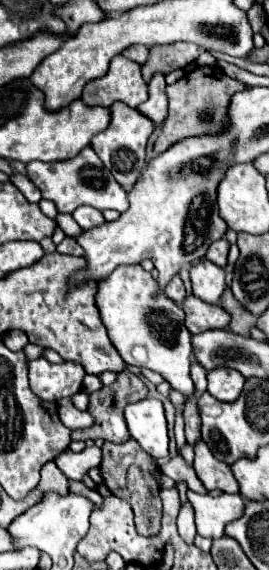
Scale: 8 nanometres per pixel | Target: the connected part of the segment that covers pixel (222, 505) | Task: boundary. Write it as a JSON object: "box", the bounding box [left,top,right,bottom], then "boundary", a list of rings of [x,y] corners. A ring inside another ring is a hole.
{"box":[188,490,246,538],"boundary":[[[188,490],[188,500],[194,506],[198,534],[208,538],[220,538],[224,534],[224,526],[240,518],[246,506],[240,494],[220,494],[212,498],[208,494],[202,496]]]}

